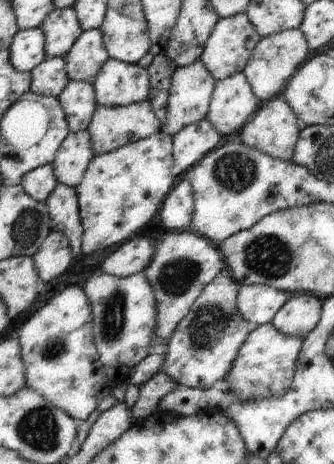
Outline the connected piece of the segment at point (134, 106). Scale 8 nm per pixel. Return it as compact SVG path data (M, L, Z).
M146 101L130 103L126 106L97 105L87 131L89 132L92 150L95 155L106 154L140 139L151 137L161 130L161 122L156 118L152 105Z

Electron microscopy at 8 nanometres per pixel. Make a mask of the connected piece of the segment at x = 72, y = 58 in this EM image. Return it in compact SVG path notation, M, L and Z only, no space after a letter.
M101 29L82 31L65 54L65 69L70 81L93 84L100 67L109 59Z

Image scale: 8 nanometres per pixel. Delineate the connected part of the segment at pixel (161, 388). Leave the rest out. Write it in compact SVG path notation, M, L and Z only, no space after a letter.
M158 372L153 375L140 389L140 397L136 405L131 409L135 421L143 421L150 414L158 410L157 402L164 398L169 392L180 389L180 386L173 378L166 373Z

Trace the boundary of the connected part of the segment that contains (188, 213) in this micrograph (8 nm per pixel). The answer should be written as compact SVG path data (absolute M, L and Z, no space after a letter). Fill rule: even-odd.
M183 180L172 187L161 204L162 226L168 231L190 231L194 201L190 181Z

